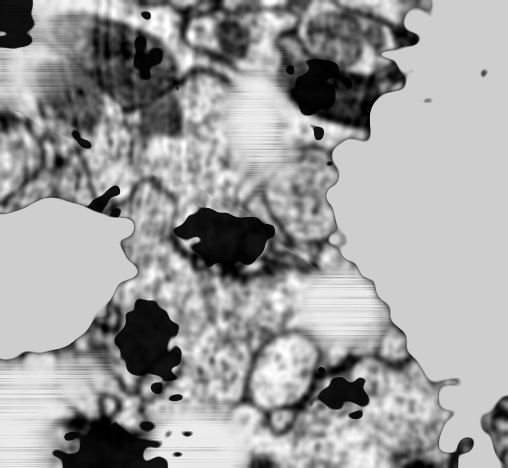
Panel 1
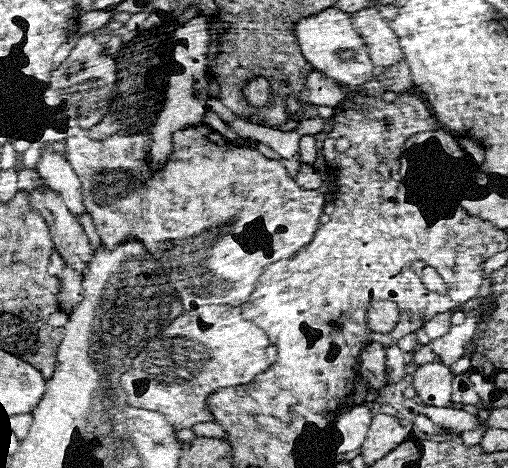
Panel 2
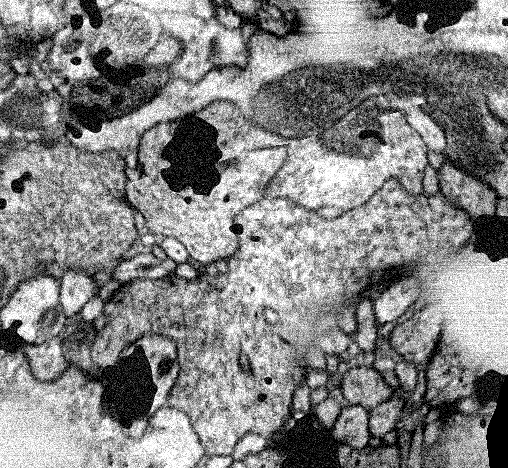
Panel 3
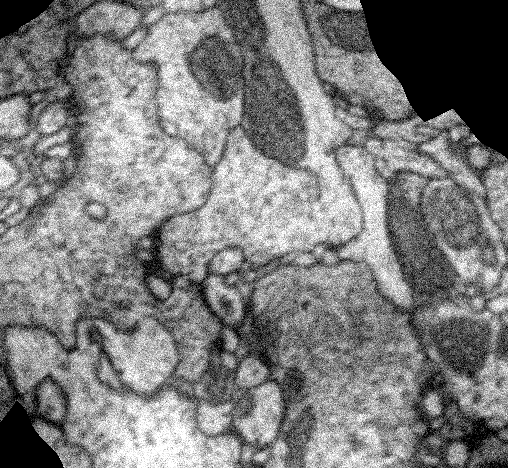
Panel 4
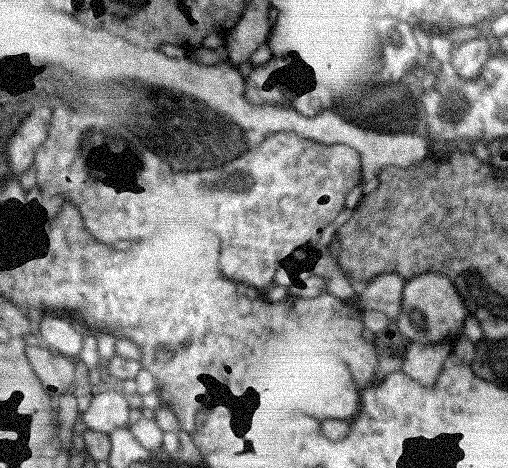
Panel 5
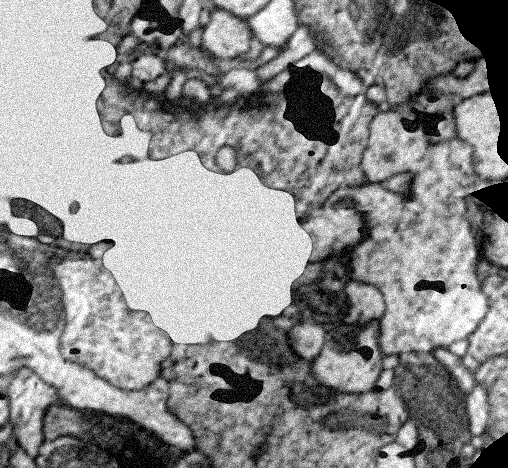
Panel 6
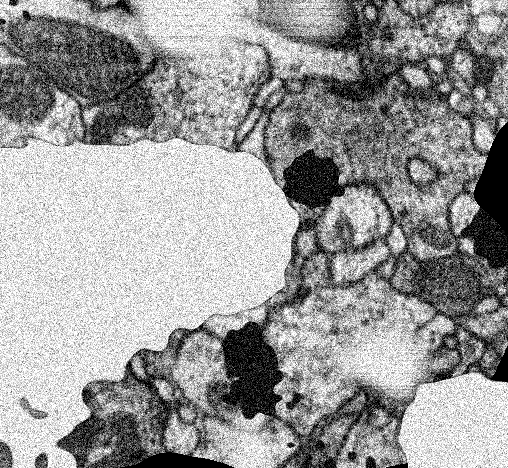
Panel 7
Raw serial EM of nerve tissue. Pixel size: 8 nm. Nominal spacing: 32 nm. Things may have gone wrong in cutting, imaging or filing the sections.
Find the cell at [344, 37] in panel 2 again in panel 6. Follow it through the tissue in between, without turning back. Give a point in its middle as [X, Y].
[352, 359]

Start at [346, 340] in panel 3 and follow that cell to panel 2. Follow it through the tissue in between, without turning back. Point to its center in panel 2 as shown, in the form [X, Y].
[396, 363]

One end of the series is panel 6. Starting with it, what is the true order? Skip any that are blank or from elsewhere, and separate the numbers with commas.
6, 4, 3, 5, 1, 7, 2

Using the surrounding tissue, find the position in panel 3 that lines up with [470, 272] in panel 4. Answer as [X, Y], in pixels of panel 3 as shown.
[71, 70]

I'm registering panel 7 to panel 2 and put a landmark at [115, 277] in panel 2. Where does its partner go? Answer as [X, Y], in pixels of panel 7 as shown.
[114, 41]

